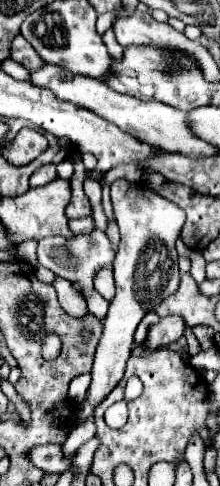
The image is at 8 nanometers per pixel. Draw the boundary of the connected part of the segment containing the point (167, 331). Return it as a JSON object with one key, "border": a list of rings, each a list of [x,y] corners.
{"border":[[[164,317],[164,319],[160,319],[156,325],[150,327],[142,349],[152,351],[152,349],[166,347],[172,341],[178,341],[184,335],[184,327],[186,327],[186,323],[180,317]]]}

